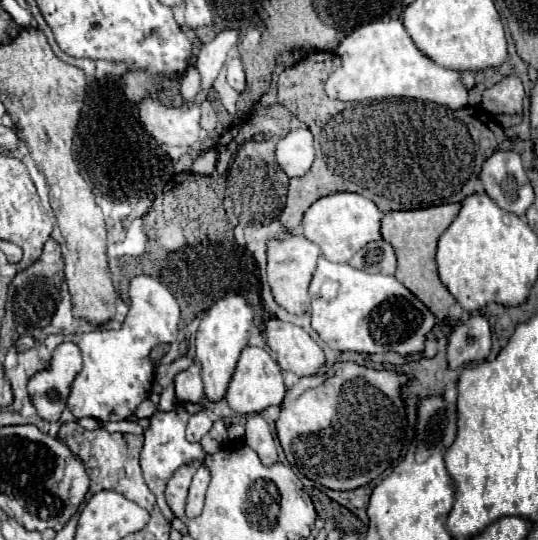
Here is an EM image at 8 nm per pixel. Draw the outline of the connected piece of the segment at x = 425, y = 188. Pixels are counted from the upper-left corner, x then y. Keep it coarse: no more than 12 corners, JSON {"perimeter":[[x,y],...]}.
{"perimeter":[[335,52],[277,100],[315,136],[281,224],[335,192],[383,214],[463,202],[507,140],[483,108],[337,102]]}

